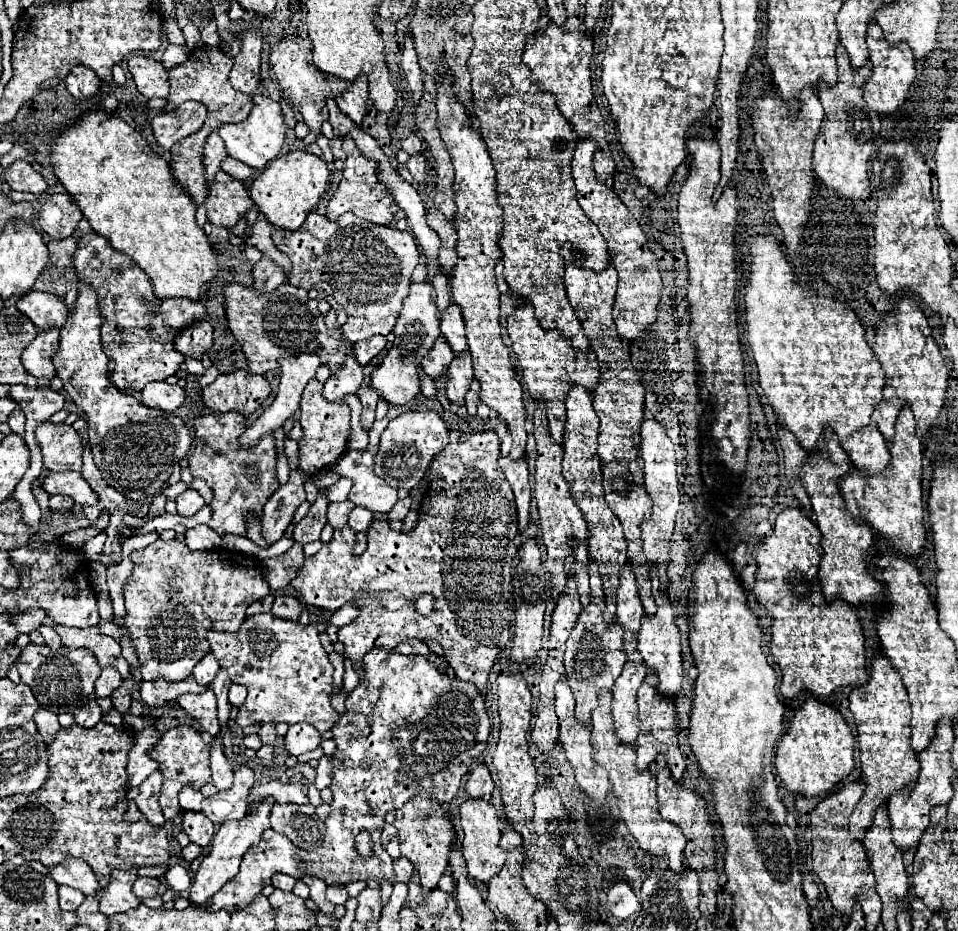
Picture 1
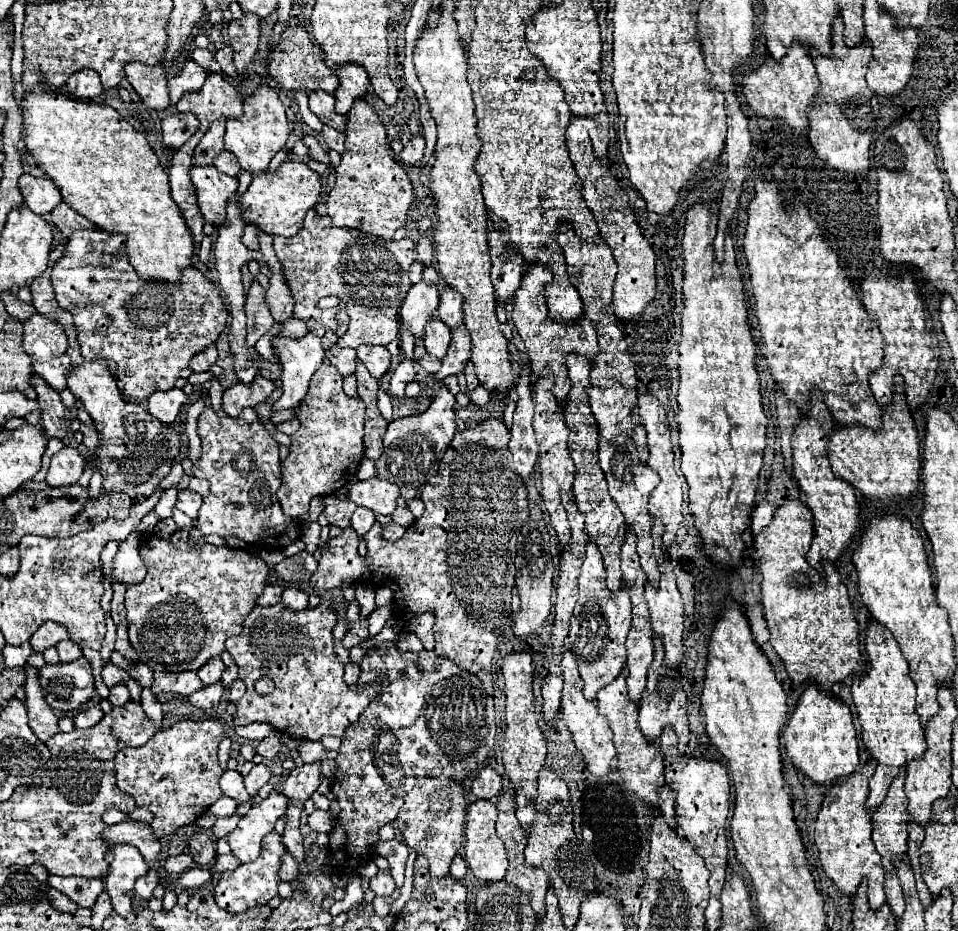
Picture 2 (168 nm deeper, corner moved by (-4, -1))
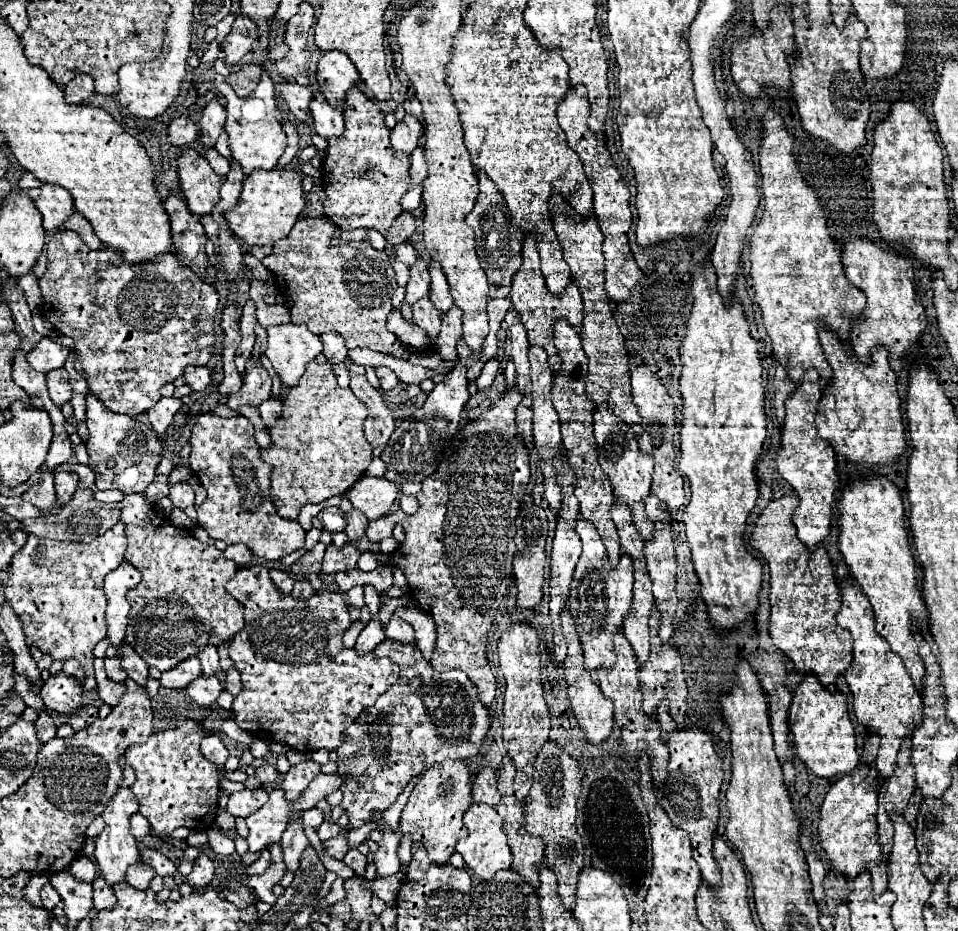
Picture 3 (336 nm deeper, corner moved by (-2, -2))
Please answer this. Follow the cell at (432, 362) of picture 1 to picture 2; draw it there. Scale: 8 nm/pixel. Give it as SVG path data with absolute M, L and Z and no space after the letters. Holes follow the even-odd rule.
M433 318L433 322L429 322L429 326L425 328L425 340L423 342L425 342L429 356L443 360L447 356L447 350L449 350L451 330L439 318Z

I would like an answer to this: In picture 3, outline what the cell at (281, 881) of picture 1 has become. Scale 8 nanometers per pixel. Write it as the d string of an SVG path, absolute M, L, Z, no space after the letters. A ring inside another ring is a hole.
M301 819L289 821L289 825L281 837L281 847L283 847L287 871L297 871L297 867L301 863L301 855L309 847L309 839L305 835L305 825Z

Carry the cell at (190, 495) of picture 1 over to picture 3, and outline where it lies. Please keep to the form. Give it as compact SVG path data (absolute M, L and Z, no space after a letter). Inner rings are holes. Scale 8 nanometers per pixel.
M183 481L183 483L177 483L177 485L171 485L171 487L169 487L169 499L171 499L171 503L173 503L175 507L185 509L185 507L193 505L195 495L193 495L191 485L189 485L187 481Z

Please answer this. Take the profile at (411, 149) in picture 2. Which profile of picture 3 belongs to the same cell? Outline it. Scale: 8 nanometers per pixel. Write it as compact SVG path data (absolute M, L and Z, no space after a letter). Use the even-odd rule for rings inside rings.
M405 115L405 119L397 121L397 125L391 129L391 145L393 149L411 155L411 151L419 145L421 135L423 135L421 121L415 115Z

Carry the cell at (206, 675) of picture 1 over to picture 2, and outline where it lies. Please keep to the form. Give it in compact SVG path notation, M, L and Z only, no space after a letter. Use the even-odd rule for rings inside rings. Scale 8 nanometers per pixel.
M211 658L205 666L201 666L201 670L197 670L203 686L209 686L209 684L215 684L221 680L221 674L225 670L225 664L221 658Z

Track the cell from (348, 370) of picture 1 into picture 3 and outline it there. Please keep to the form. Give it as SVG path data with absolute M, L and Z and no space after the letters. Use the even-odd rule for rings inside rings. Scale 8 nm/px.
M323 333L321 343L323 343L323 355L327 357L329 363L343 363L347 359L345 339L339 333Z

